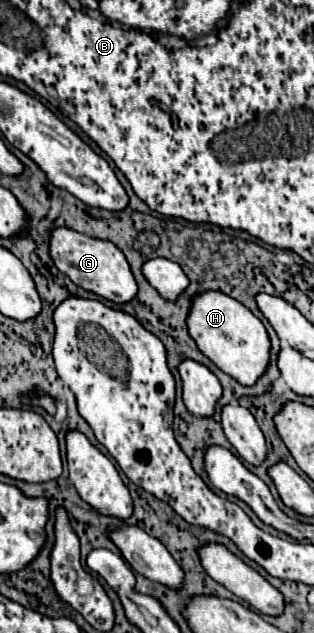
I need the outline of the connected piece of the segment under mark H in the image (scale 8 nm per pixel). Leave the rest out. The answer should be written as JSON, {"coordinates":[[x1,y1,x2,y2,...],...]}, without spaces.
{"coordinates":[[203,291,191,299,187,329,201,353,241,385,253,385,269,361,269,337,261,319,221,291]]}

